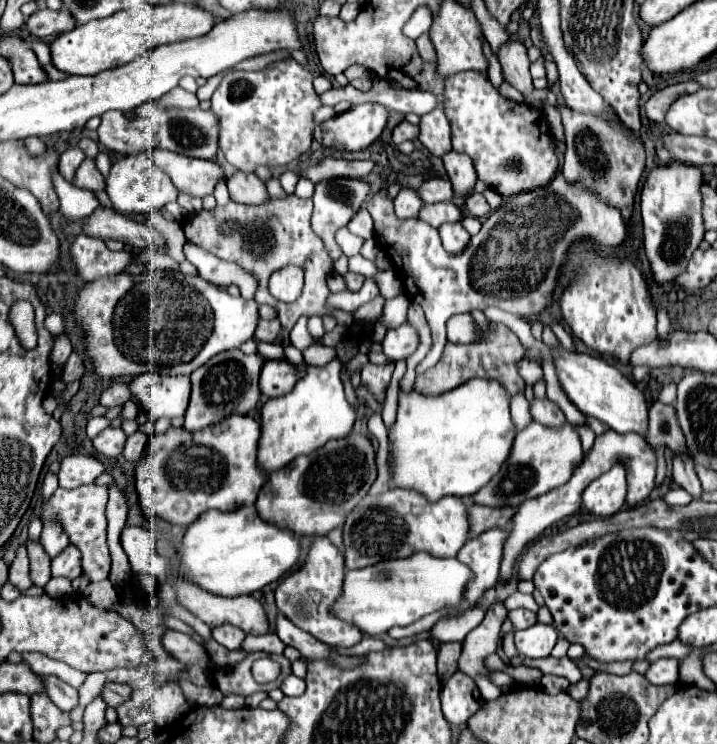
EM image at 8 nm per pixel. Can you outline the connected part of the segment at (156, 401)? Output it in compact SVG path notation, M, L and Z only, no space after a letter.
M144 373L130 381L130 393L138 399L148 413L158 417L182 417L190 399L188 377L164 377L158 373Z

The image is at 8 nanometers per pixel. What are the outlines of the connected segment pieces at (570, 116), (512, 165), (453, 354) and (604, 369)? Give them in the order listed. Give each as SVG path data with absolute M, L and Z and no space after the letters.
M556 103L556 109L562 115L562 125L566 133L566 157L562 173L568 181L582 179L586 185L590 185L596 193L606 197L612 205L616 205L624 221L630 221L632 209L634 209L634 191L640 181L640 175L644 171L646 155L644 145L636 133L620 125L616 121L616 115L606 113L576 113L574 109L568 109L566 105Z
M464 71L446 79L446 115L452 127L452 147L466 153L474 161L478 179L502 197L520 191L532 191L550 183L558 171L556 147L550 137L544 113L530 105L520 105L504 99L488 81L476 71Z
M490 323L488 331L480 329L480 339L474 343L446 343L442 359L434 365L434 369L428 369L422 375L416 375L414 391L420 395L442 395L446 391L456 389L464 381L472 377L484 377L484 379L498 379L506 385L508 393L514 395L516 391L524 389L524 381L516 371L516 361L524 357L524 347L520 339L502 323Z
M560 343L556 347L550 347L550 353L552 353L552 363L556 369L560 387L586 417L594 417L606 423L616 433L628 433L628 431L634 431L640 435L646 433L646 427L648 427L646 399L642 391L638 391L636 385L630 383L616 367L606 363L604 359L568 351Z

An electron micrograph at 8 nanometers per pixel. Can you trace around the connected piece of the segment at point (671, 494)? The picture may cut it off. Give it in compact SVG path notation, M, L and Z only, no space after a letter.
M670 489L666 495L664 495L664 501L668 503L668 505L688 505L690 501L692 501L692 495L688 493L688 491L684 491L684 489Z

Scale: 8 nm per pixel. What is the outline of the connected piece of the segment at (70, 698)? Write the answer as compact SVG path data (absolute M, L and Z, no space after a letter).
M40 675L40 679L44 681L44 693L62 709L62 711L70 711L72 707L76 707L78 703L78 691L64 683L62 679L58 679L56 675Z

